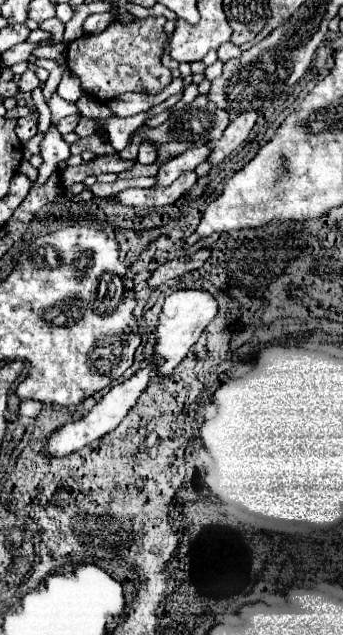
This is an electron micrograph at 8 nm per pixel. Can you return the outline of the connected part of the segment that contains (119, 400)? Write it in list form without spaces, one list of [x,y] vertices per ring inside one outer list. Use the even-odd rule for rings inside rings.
[[[146,365],[144,369],[136,371],[130,379],[126,379],[126,381],[114,385],[114,387],[94,405],[94,409],[92,409],[86,417],[82,417],[82,419],[76,421],[76,423],[68,423],[68,425],[56,429],[56,431],[48,437],[46,451],[48,451],[50,455],[54,455],[54,457],[64,457],[64,455],[68,455],[68,453],[74,453],[74,451],[78,451],[78,449],[90,445],[92,441],[96,441],[96,439],[100,439],[100,437],[104,437],[104,435],[110,433],[112,429],[116,429],[116,427],[120,425],[120,421],[128,415],[128,411],[136,405],[140,393],[146,391],[148,381],[150,381],[150,371],[152,371],[152,369],[154,369],[154,365]]]

